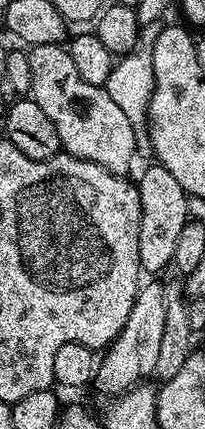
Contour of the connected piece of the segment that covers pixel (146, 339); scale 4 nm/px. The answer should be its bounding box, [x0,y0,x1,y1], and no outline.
[94,279,166,395]

